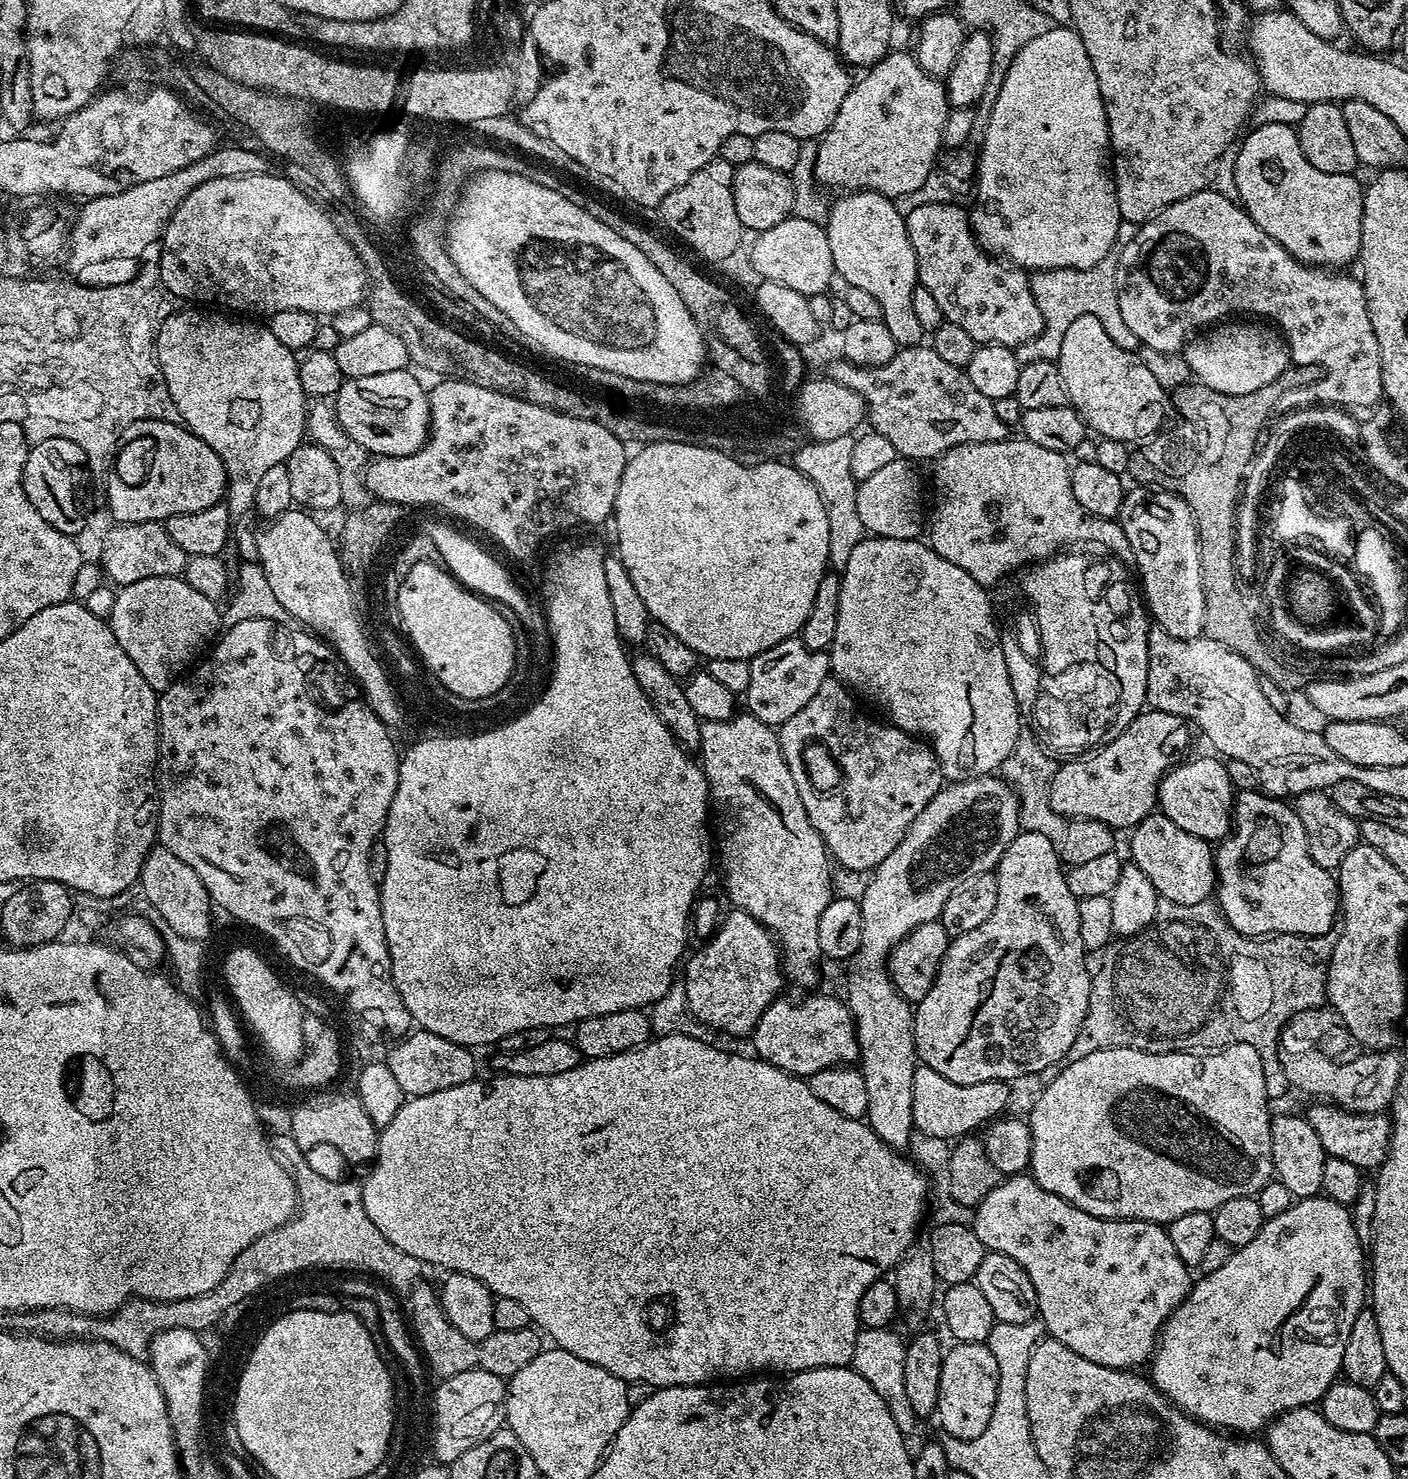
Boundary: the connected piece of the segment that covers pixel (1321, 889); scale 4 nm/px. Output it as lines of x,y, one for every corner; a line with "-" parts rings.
1237,791
1234,796
1234,827
1215,845
1216,887
1214,900
1228,924
1244,936
1263,938
1277,934
1328,936
1337,927
1340,912
1338,880
1329,869
1310,858
1306,830
1298,822
1291,803
1263,791

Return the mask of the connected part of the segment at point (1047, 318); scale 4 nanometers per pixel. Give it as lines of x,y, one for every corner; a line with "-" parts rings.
1107,258
1099,265
1088,269
1050,268
1047,271
1033,271
1030,279
1034,302
1038,302
1038,310
1042,310
1044,329
1042,334
1030,338
1030,342
1022,342
1015,348
1016,357
1021,366
1042,360
1059,361
1062,350
1062,337
1066,334
1066,326
1074,322
1074,318
1082,318
1082,314
1090,314
1106,326
1106,334
1118,342
1118,346
1127,352
1136,352
1141,347
1140,340
1134,338
1130,326
1122,318
1122,310
1118,307
1118,294
1115,286
1116,261

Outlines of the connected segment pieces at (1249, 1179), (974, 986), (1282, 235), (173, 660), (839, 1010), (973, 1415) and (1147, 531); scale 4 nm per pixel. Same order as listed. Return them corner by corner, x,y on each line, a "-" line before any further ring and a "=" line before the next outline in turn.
1227,1044
1225,1048
1208,1050
1203,1054
1194,1052
1143,1052
1142,1050
1130,1050
1129,1048
1095,1048
1090,1054
1078,1058
1078,1062
1073,1064
1065,1063
1057,1071
1054,1082
1046,1085
1042,1090
1042,1094
1036,1098
1032,1111
1028,1113
1026,1117
1028,1129
1032,1132
1030,1175
1033,1180
1038,1182
1038,1186
1042,1186
1042,1190
1050,1190
1050,1194
1059,1194
1062,1198
1066,1198
1066,1202
1086,1210
1086,1214
1094,1214
1107,1220
1145,1220
1151,1224
1167,1226
1174,1218
1182,1218
1182,1214
1194,1214
1195,1212
1213,1213
1218,1206
1222,1206
1222,1202
1230,1202
1230,1198
1255,1196
1262,1186
1266,1186
1269,1180
1273,1179
1272,1151
1270,1150
1270,1122
1272,1121
1272,1116
1270,1111
1268,1112
1268,1095
1270,1095
1270,1089
1268,1087
1268,1078
1264,1075
1264,1063
1258,1054
1258,1050
1254,1050
1254,1046
1249,1044
=
1021,830
1016,833
1010,846
1006,846
994,871
998,878
998,903
994,905
994,914
990,914
989,920
982,922
982,926
977,926
966,934
949,939
948,949
942,958
938,974
934,978
934,986
930,986
926,998
922,998
915,1005
912,1018
919,1063
930,1066
930,1070
938,1070
942,1078
950,1078
950,1082
959,1084
990,1082
991,1080
1016,1082
1025,1076
1032,1076
1035,1072
1046,1070
1046,1066
1059,1065
1067,1057
1070,1046
1074,1046
1074,1042
1082,1034
1090,1002
1092,978
1090,968
1084,965
1086,950
1082,946
1082,934
1078,934
1078,901
1074,894
1070,894
1066,868
1054,842
1043,834
=
1270,122
1256,124
1253,129
1252,133
1249,131
1239,141
1240,149
1238,144
1234,152
1236,196
1248,217
1258,226
1262,226
1262,230
1266,230
1270,238
1274,238
1292,257
1303,264
1311,264
1314,268
1340,270
1348,266
1344,264
1350,263
1351,260
1353,263
1360,255
1364,205
1364,188
1356,181
1357,177
1325,174
1323,170
1318,170
1318,166
1310,166
1310,162
1306,162
1302,154
1302,146
1298,142
1293,125
=
163,576
123,585
116,593
110,623
118,646
130,654
130,662
138,666
138,674
159,694
197,659
196,651
217,635
216,627
222,624
221,613
217,601
198,594
180,576
=
796,994
800,996
777,996
775,1002
766,1006
762,1018
750,1033
750,1041
756,1049
755,1055
767,1064
778,1066
791,1076
807,1078
827,1068
852,1066
860,1059
860,1047
856,1041
856,1024
852,1021
852,1011
847,1003
836,996
812,996
816,994
=
953,1343
944,1354
942,1362
942,1374
938,1386
938,1402
935,1415
940,1416
940,1424
943,1434
953,1436
956,1439
973,1440
990,1426
990,1414
994,1414
994,1398
998,1398
998,1362
994,1354
990,1354
987,1343
962,1344
=
1152,486
1125,491
1118,523
1130,538
1134,568
1140,571
1142,600
1151,619
1174,638
1193,640
1204,630
1204,591
1200,569
1200,542
1193,514
1185,514
1183,495
1155,492

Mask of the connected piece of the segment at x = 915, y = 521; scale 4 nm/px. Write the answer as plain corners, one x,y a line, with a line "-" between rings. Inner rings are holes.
897,457
869,478
859,481
856,509
869,535
886,538
917,539
922,528
922,492
920,478
911,461

